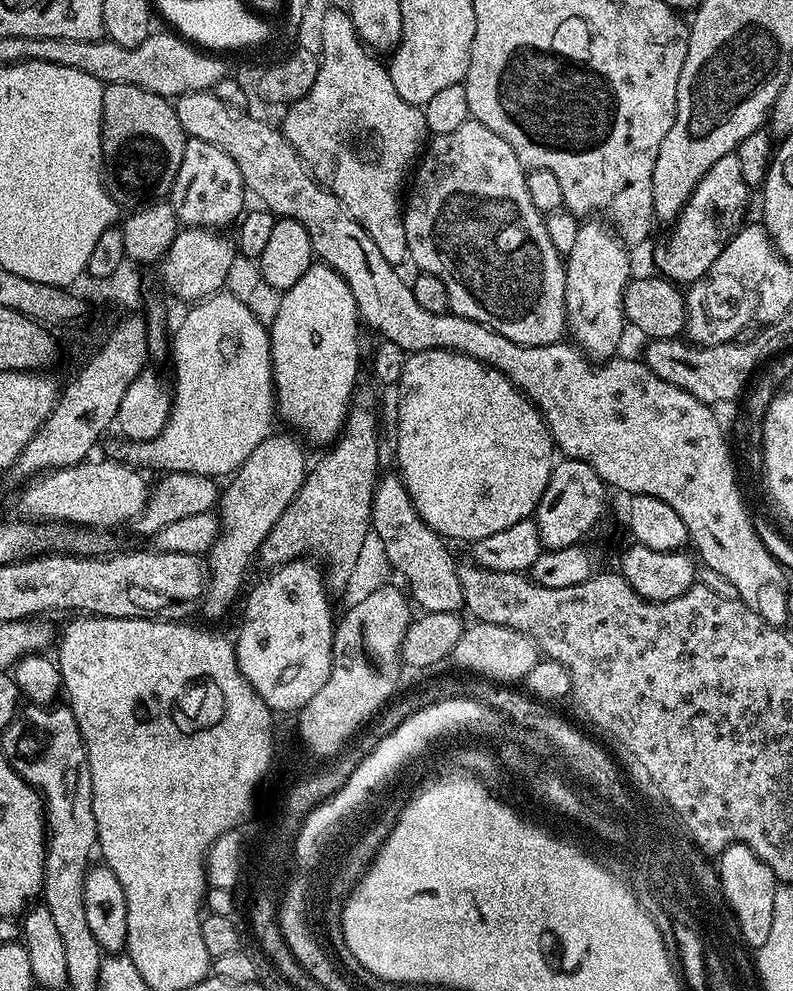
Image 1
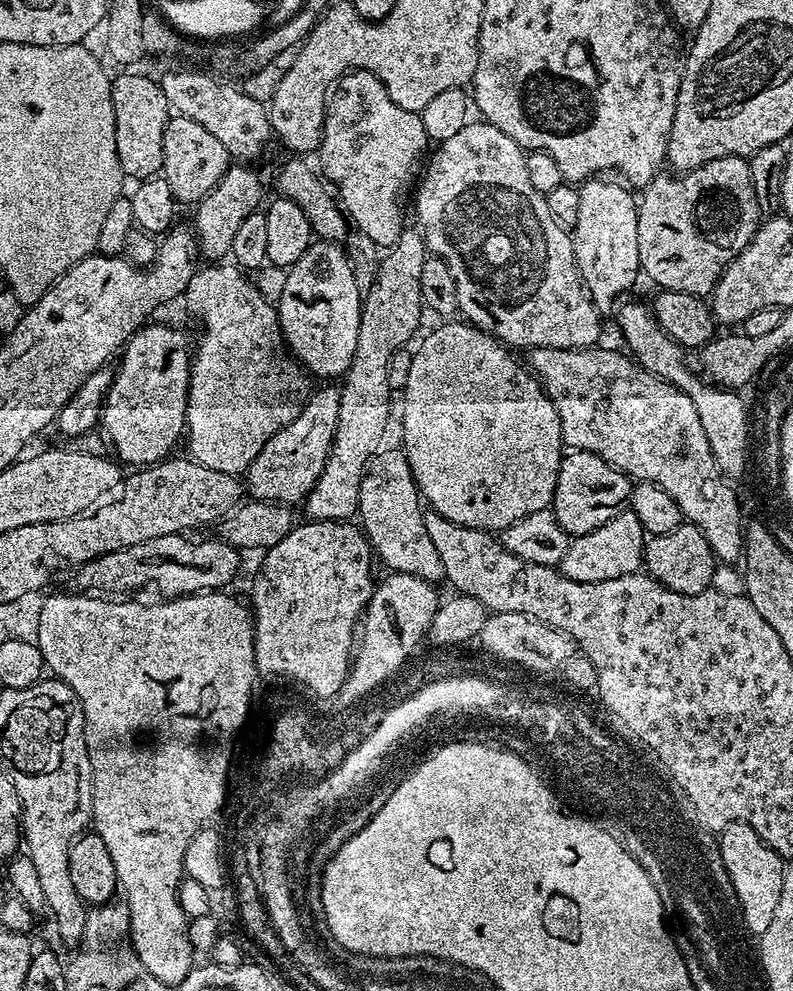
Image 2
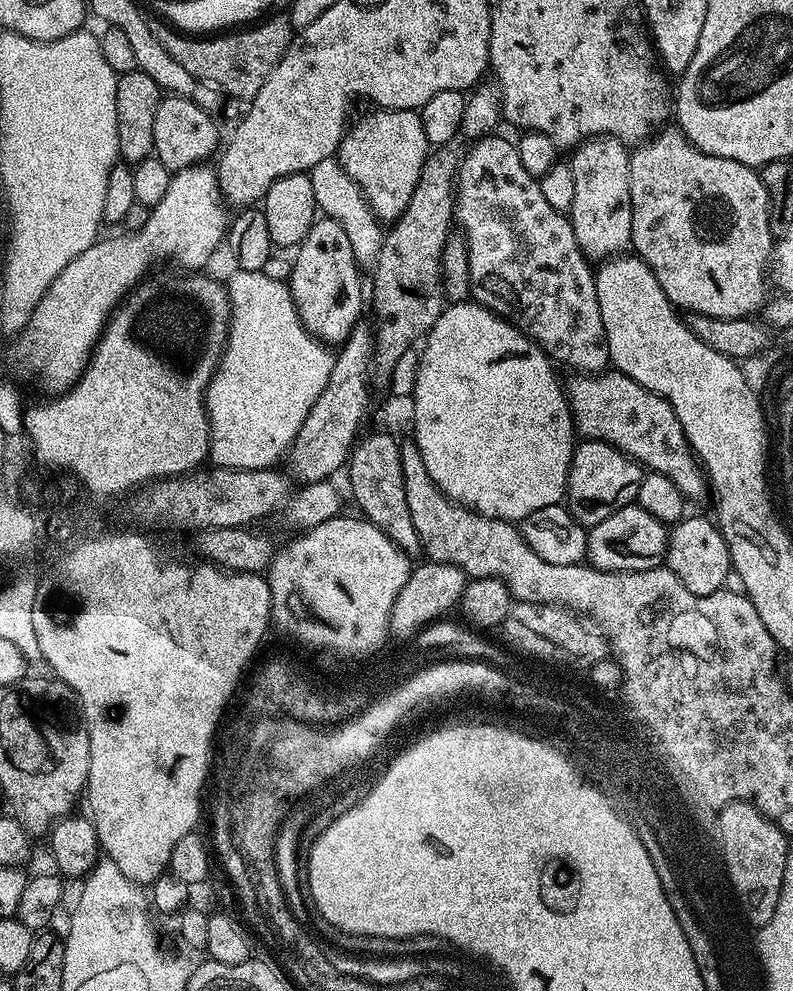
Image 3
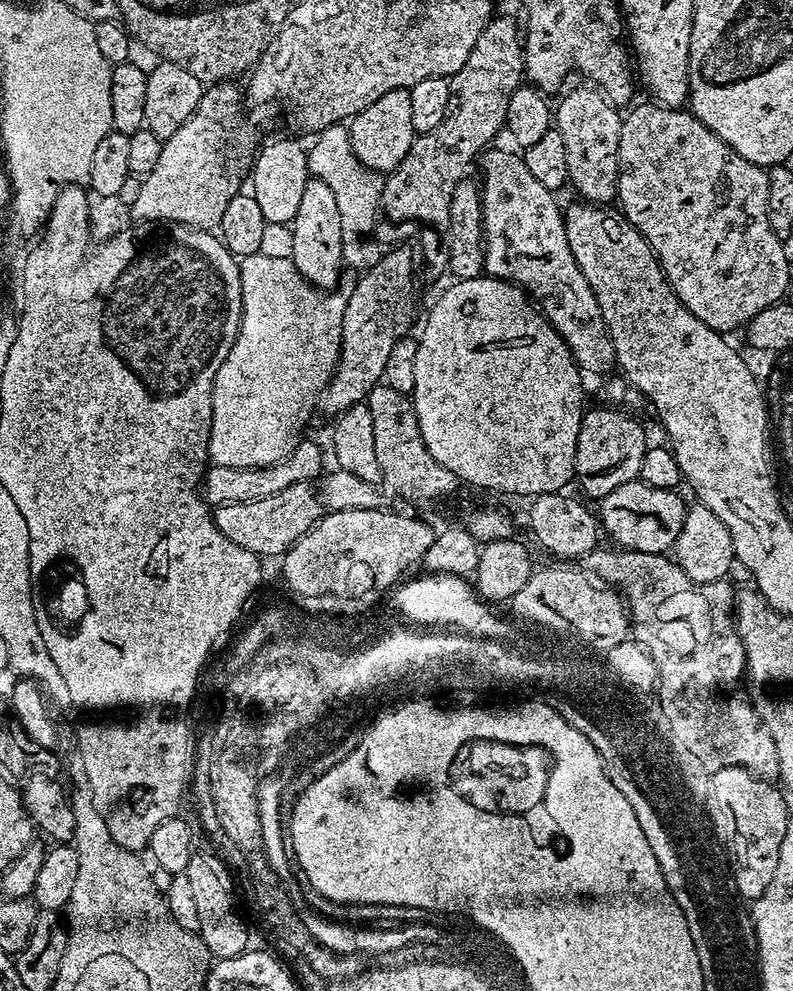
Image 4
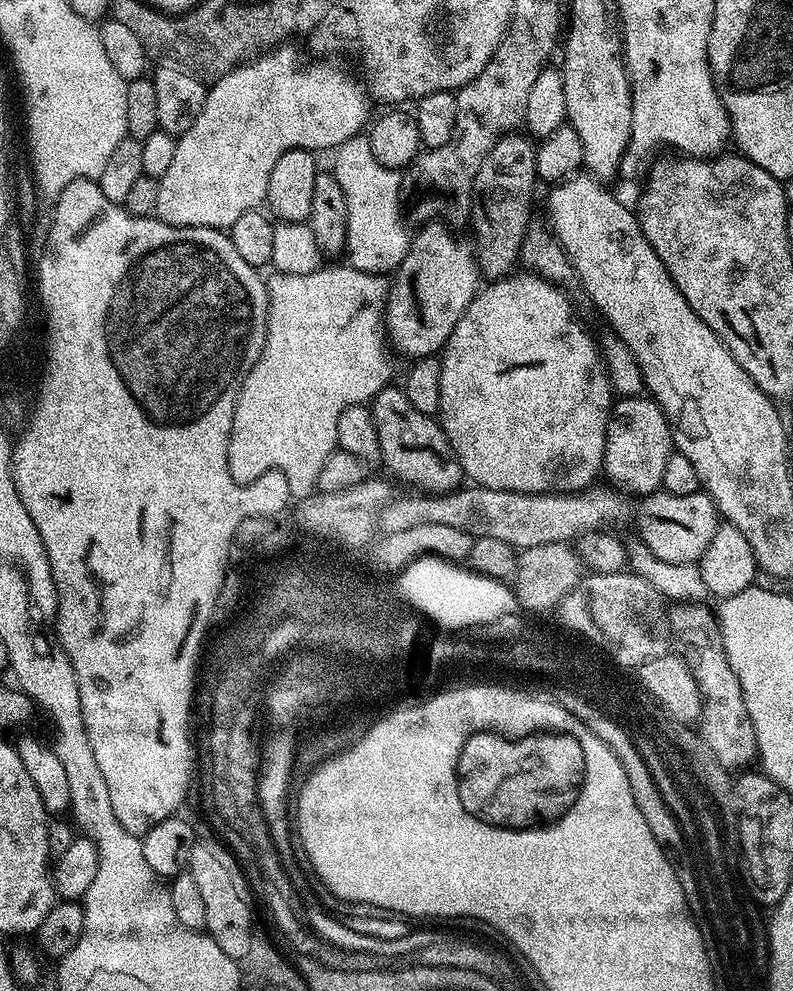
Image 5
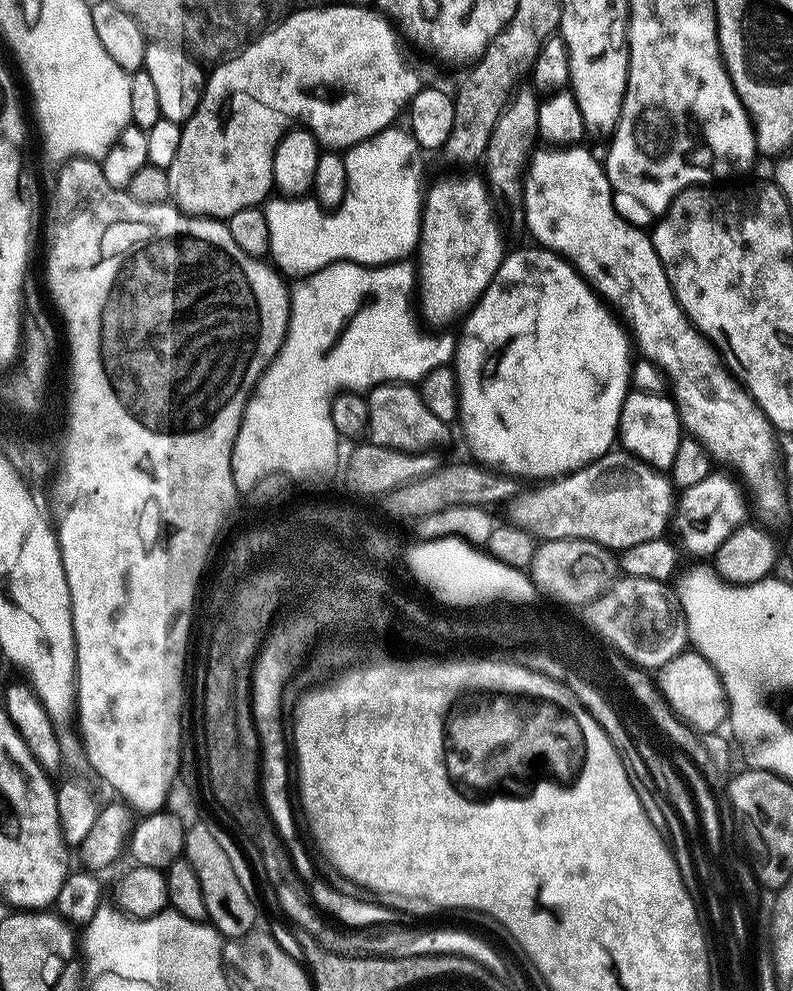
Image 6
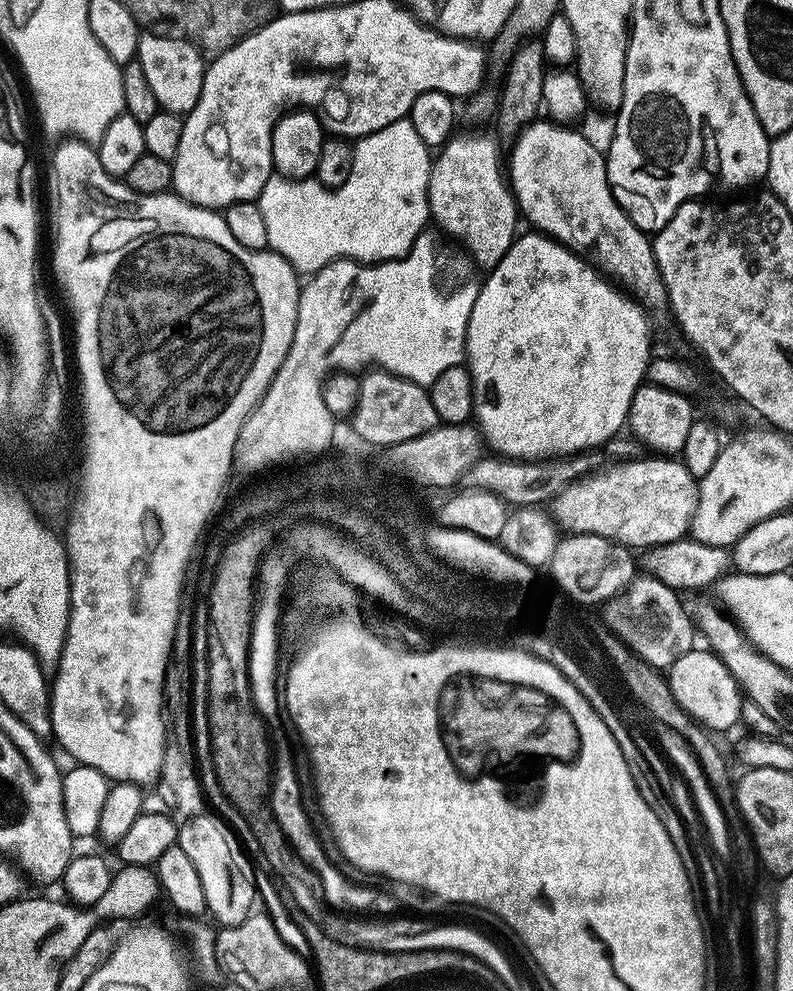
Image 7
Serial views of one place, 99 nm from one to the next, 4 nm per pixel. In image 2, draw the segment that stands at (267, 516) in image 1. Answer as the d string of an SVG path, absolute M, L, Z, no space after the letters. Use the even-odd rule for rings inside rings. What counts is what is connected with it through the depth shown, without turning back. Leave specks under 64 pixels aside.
M320 388L311 393L304 407L289 424L262 446L258 458L250 462L246 473L246 492L253 501L271 501L295 506L308 499L318 482L338 430L340 388ZM250 494L250 495L249 495Z

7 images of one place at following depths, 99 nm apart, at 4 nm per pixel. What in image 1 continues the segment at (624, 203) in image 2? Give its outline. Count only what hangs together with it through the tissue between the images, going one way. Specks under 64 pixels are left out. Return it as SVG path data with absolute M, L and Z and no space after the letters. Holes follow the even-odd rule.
M588 218L581 223L574 250L566 253L567 331L576 347L593 362L613 359L621 351L620 339L626 329L624 287L633 275L627 251L624 241L607 223Z

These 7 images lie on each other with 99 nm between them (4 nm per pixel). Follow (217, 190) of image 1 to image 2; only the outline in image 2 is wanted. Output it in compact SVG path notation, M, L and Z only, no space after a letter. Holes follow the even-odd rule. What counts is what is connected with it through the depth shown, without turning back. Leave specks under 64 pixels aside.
M173 115L164 128L162 138L162 154L164 167L162 179L170 186L170 194L176 199L177 205L195 206L203 200L210 190L216 188L216 183L222 178L224 171L230 166L230 157L226 146L198 126L198 122L190 122L190 118Z

